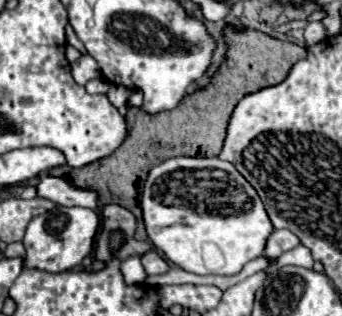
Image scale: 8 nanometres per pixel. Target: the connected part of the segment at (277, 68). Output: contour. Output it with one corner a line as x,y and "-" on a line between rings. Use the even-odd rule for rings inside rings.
227,26
225,38
229,42
227,58
207,90
199,90
193,96
185,98
171,112
161,112
155,116
149,116
139,108
129,108
127,138
123,140
123,144
103,160
97,160
83,168
67,168
65,178
69,180
69,174
71,174
73,186
95,190
99,204
113,202
133,212
139,212
139,206
137,206
139,184
145,182
151,166
171,156
217,156
223,148
227,124
237,102
243,96
253,94
261,88
281,84
287,78
291,66
297,60
307,56
305,48
293,42
275,40
257,30
235,32
233,28

